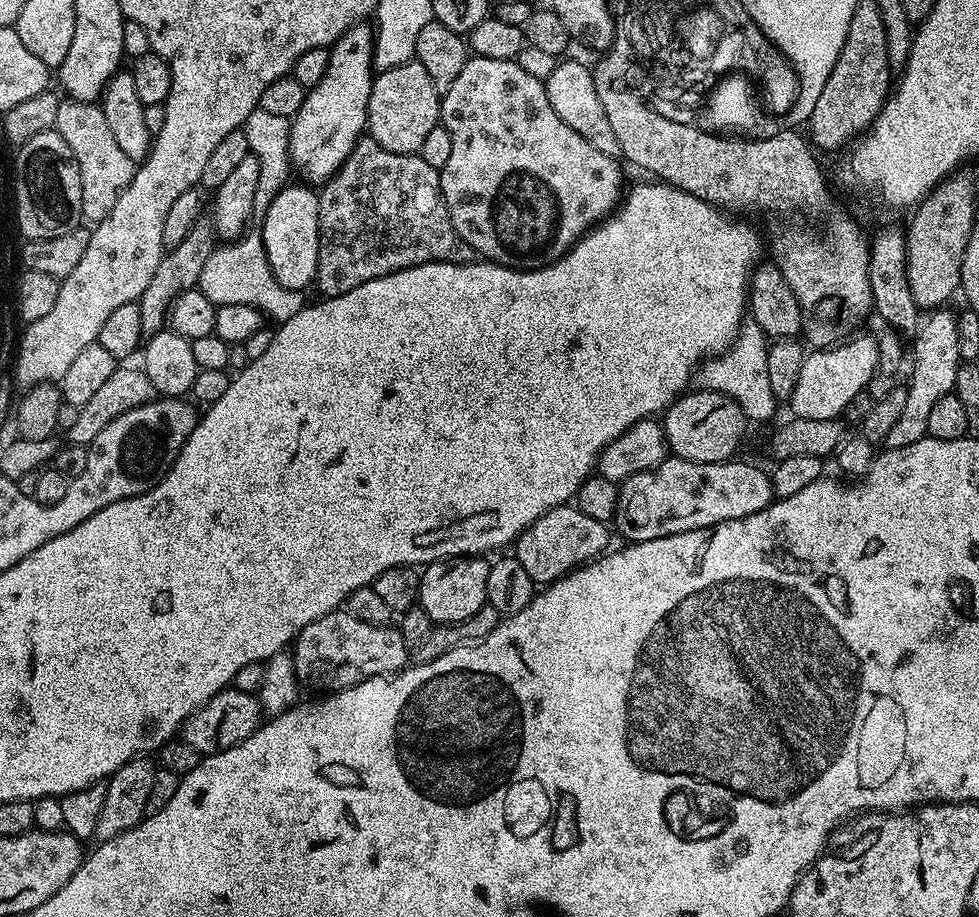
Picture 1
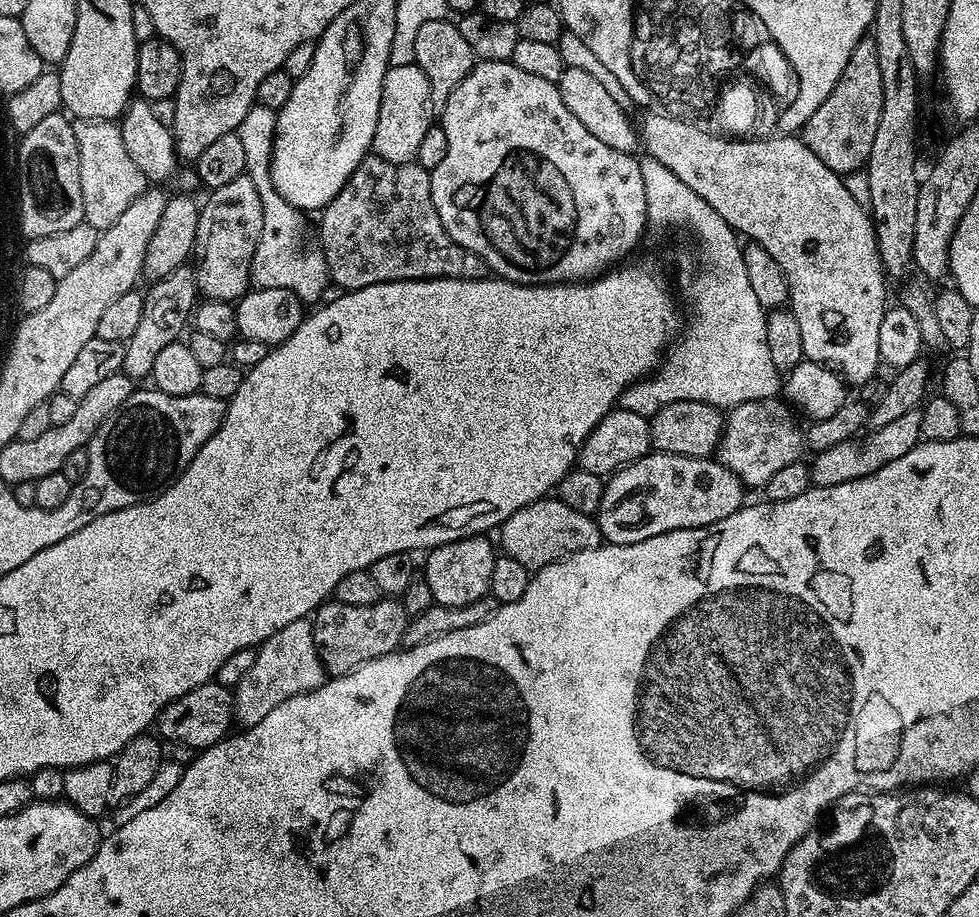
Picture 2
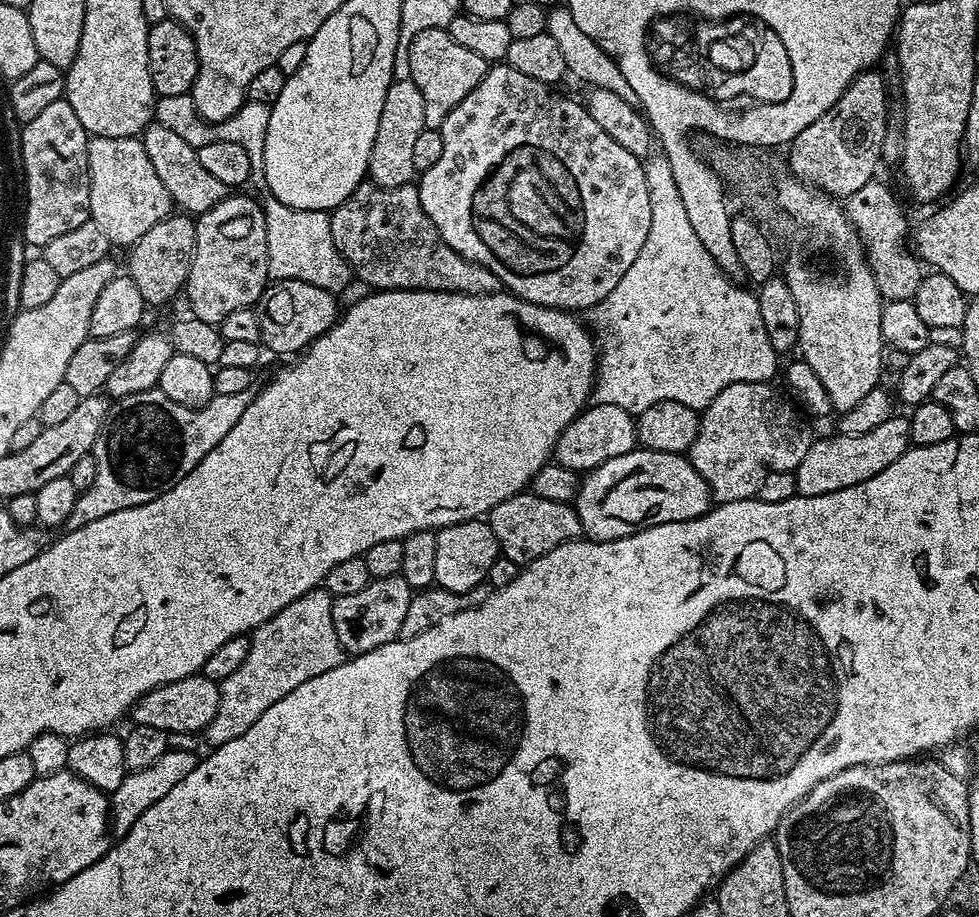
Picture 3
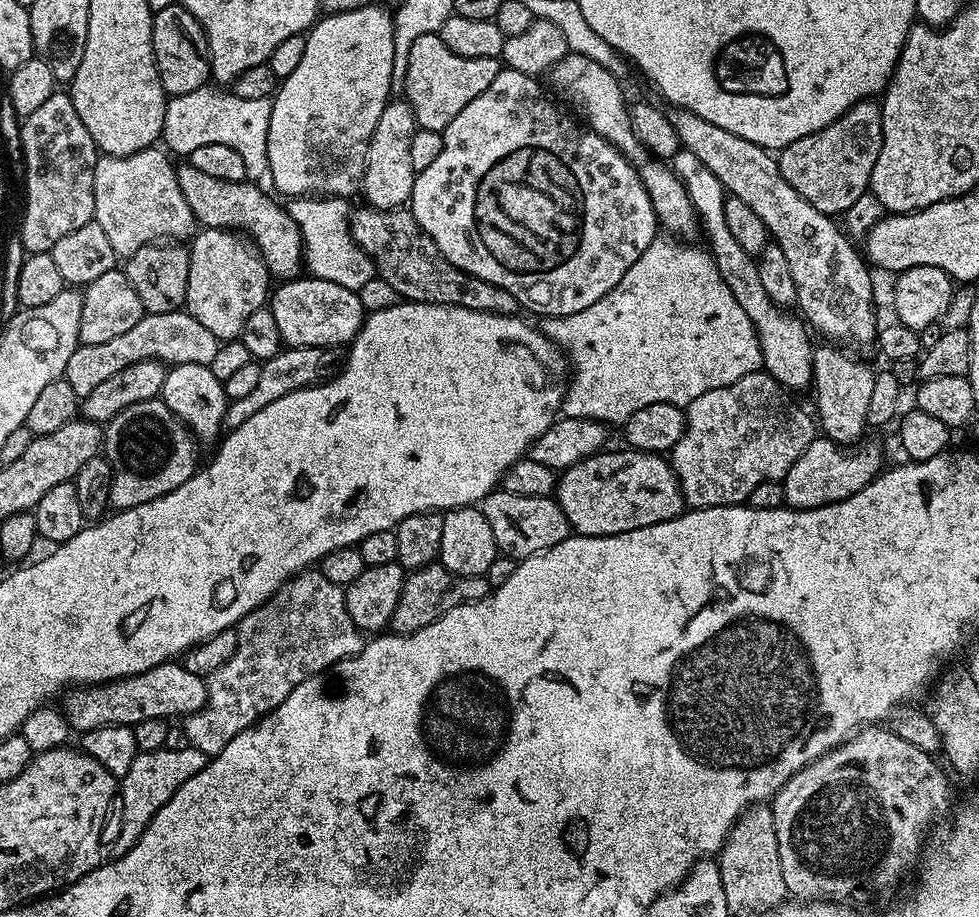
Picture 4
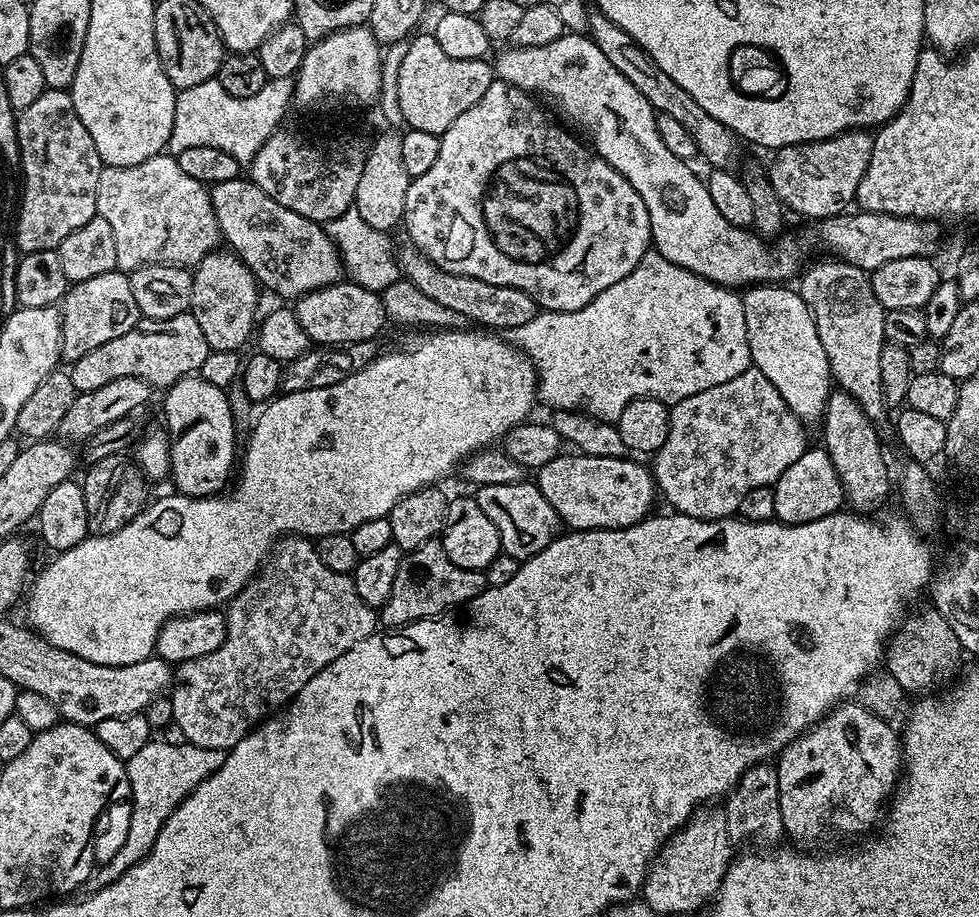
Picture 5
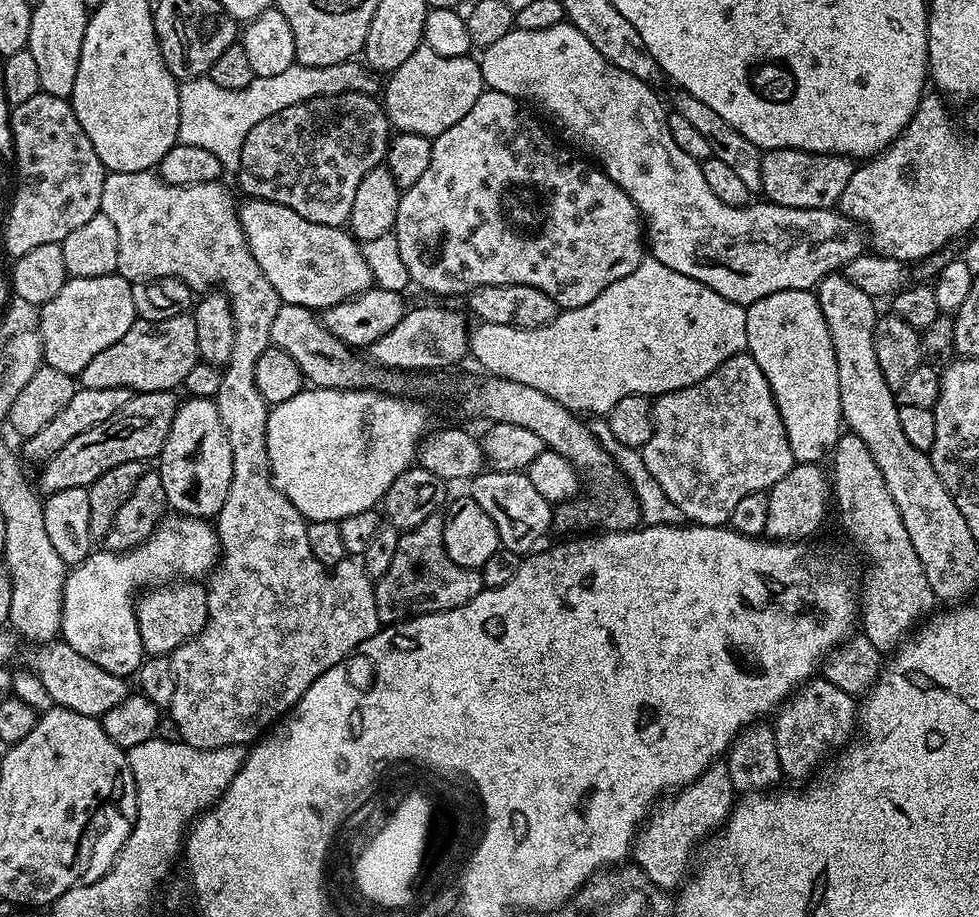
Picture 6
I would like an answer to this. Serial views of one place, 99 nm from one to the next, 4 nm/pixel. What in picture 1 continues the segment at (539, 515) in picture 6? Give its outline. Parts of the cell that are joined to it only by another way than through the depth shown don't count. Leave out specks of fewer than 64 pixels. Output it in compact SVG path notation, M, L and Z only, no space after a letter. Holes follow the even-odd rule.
M571 503L561 504L560 507L542 514L542 518L534 521L514 541L514 555L518 562L522 562L526 574L530 574L533 585L547 586L605 555L610 548L608 528L605 521L582 514L582 510Z

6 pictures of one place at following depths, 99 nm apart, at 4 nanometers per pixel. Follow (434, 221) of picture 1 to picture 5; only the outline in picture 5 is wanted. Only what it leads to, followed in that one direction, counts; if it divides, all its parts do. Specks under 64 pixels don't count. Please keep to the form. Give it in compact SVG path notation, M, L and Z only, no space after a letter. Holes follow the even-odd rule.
M405 246L403 249L401 247L398 259L403 279L414 282L414 286L418 286L418 290L422 290L422 294L426 294L426 298L434 298L434 302L439 302L440 305L462 314L465 321L472 323L473 320L476 323L473 325L479 326L481 329L517 328L530 322L530 318L534 318L538 311L538 305L534 302L534 298L530 298L530 294L526 294L522 290L514 290L514 286L494 286L482 282L478 278L450 274L434 262L430 262L430 258L426 258L417 248Z

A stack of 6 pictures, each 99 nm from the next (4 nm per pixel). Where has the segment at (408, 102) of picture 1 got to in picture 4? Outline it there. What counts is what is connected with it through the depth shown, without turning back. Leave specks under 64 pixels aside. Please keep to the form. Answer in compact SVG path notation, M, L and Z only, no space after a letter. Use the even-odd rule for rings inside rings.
M393 99L384 105L382 118L378 118L378 126L374 130L372 139L368 141L368 159L364 162L364 179L362 181L362 196L366 199L367 207L390 210L391 208L405 207L412 199L412 187L416 181L416 171L410 162L410 144L414 142L414 134L418 130L414 110L409 106L407 99Z

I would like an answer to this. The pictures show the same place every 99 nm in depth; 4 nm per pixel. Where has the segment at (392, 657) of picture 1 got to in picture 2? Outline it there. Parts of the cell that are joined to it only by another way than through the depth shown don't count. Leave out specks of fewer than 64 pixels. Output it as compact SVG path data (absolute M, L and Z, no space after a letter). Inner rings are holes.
M335 598L320 605L311 617L314 646L329 677L344 676L374 658L397 651L404 643L404 631L410 617L401 601L382 598L370 606L346 606Z

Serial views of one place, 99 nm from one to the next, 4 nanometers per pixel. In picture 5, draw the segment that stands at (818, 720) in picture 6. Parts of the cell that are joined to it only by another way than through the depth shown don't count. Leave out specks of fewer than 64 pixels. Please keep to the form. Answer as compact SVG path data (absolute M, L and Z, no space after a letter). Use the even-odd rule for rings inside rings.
M841 702L832 709L828 715L823 716L820 721L812 725L808 731L804 732L796 739L788 743L782 749L774 767L778 774L778 802L780 803L780 813L782 814L782 826L784 836L792 839L791 843L800 850L816 850L819 844L828 844L835 836L860 836L863 832L871 833L872 827L881 823L882 817L886 812L886 805L891 801L897 787L898 781L902 776L902 740L891 728L892 724L887 719L875 716L870 710L866 709L857 702Z

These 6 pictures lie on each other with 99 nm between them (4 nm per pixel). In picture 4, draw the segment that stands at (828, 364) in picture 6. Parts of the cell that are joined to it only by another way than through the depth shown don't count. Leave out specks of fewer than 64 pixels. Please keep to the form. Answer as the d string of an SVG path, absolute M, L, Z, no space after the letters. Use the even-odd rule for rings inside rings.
M682 150L672 161L673 169L683 183L691 205L694 206L701 229L705 230L708 238L709 251L718 266L718 272L722 280L734 294L746 316L750 318L755 332L759 334L760 349L763 352L763 367L768 374L775 378L785 389L795 392L800 388L807 389L811 385L813 374L813 351L805 325L797 318L790 317L785 311L773 302L766 290L763 289L762 280L758 276L756 260L746 254L746 250L739 246L730 231L726 221L725 202L727 193L721 182L714 174L710 173L702 162ZM804 328L805 330L804 330ZM808 335L808 336L807 336Z

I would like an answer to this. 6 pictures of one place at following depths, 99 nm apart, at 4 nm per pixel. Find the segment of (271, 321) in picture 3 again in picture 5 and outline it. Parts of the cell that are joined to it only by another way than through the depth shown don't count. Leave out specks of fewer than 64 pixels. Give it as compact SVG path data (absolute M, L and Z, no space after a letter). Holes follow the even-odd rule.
M351 282L331 284L299 297L294 311L298 326L306 330L309 341L316 346L343 346L345 344L376 340L386 327L384 307L377 293Z

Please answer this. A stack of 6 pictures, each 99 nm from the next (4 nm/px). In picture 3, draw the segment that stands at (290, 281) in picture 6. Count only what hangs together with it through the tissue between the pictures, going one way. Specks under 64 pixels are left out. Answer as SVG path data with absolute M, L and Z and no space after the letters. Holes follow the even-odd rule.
M153 122L144 129L142 139L146 154L150 158L150 162L153 163L158 178L162 178L162 186L166 186L173 205L181 213L199 214L205 212L229 196L230 189L222 182L218 182L218 178L213 178L204 169L202 162L198 162L196 149L191 148L186 142L182 142L182 138L178 138L178 134L174 134L174 130L166 130L166 126Z

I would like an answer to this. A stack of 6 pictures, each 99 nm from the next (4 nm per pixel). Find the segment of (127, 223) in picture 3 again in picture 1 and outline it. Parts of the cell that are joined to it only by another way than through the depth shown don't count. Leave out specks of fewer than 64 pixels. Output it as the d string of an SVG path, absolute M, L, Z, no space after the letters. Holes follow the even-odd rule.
M71 98L61 99L54 131L62 134L62 138L66 138L66 146L74 150L74 158L78 162L82 178L84 220L99 222L110 214L114 202L118 202L118 198L132 181L137 165L130 158L126 158L126 153L118 146L104 117L103 107L99 103L87 104Z

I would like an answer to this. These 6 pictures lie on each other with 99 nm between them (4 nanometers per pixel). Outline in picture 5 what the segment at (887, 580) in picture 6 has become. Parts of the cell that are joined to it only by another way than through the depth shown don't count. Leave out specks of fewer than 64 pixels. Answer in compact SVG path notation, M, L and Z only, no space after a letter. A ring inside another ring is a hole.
M841 390L830 392L822 417L823 424L824 441L822 441L822 447L828 453L830 462L834 462L834 470L838 470L838 478L844 487L847 503L861 513L871 513L871 508L878 507L887 498L888 487L891 484L893 487L894 484L893 477L892 480L888 477L888 464L884 461L884 448L880 445L879 434L876 433L877 425L864 413L862 406L858 406L858 402L854 402L854 398L850 398L850 394ZM925 606L921 612L914 612L905 615L902 623L893 631L886 645L886 664L888 660L886 671L898 680L905 693L924 694L931 689L928 688L931 684L936 684L939 680L949 679L948 681L951 681L961 671L960 656L962 657L962 649L958 638L954 638L954 630L950 630L946 618L942 618L942 614L938 614L936 608Z

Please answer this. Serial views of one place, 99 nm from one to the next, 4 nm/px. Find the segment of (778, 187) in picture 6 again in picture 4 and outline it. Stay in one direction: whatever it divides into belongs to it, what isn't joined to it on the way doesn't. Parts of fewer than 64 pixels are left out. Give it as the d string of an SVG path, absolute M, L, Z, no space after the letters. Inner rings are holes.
M876 102L854 104L830 126L779 149L782 178L786 178L786 182L822 214L839 217L839 212L850 211L863 198L864 192L866 196L869 191L884 137L881 105L872 103Z

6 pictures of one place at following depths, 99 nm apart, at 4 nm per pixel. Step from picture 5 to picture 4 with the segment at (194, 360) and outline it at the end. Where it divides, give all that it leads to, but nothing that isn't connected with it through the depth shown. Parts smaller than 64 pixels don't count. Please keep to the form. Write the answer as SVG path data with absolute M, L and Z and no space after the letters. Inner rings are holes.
M187 310L179 312L149 312L126 334L118 334L118 338L110 338L110 342L97 344L80 344L70 354L70 362L66 362L63 379L74 386L77 398L90 394L90 390L98 390L106 378L114 378L118 370L126 370L126 366L134 366L143 360L159 360L165 366L174 364L207 364L212 365L214 358L220 353L221 341L198 322Z

